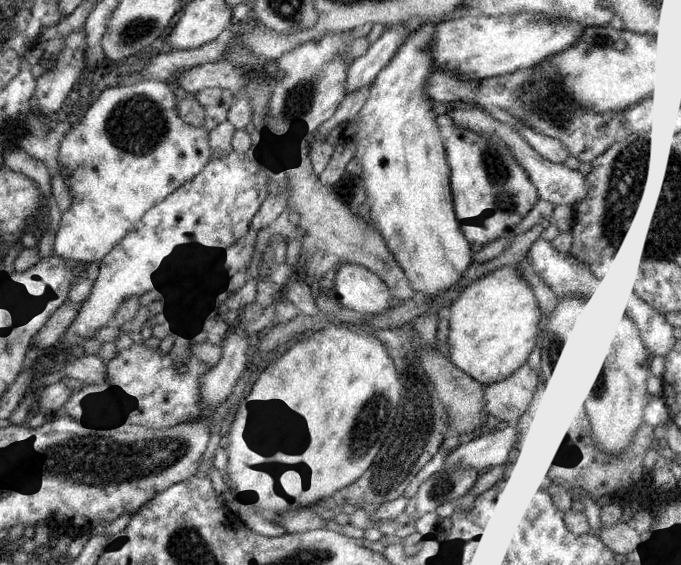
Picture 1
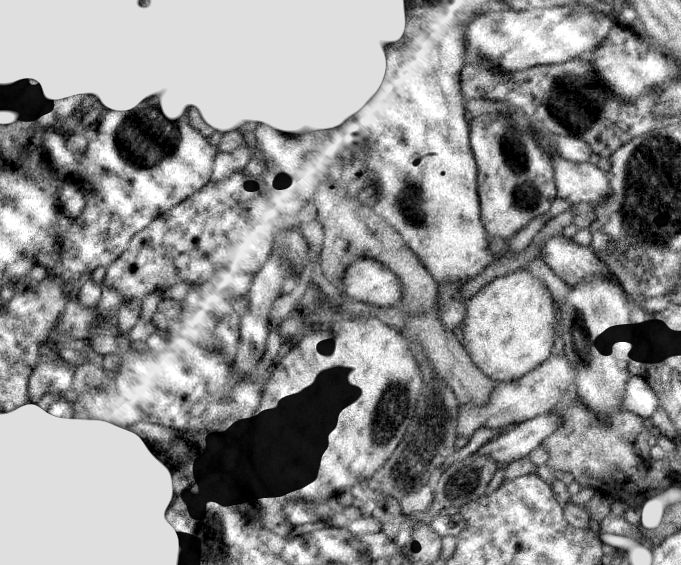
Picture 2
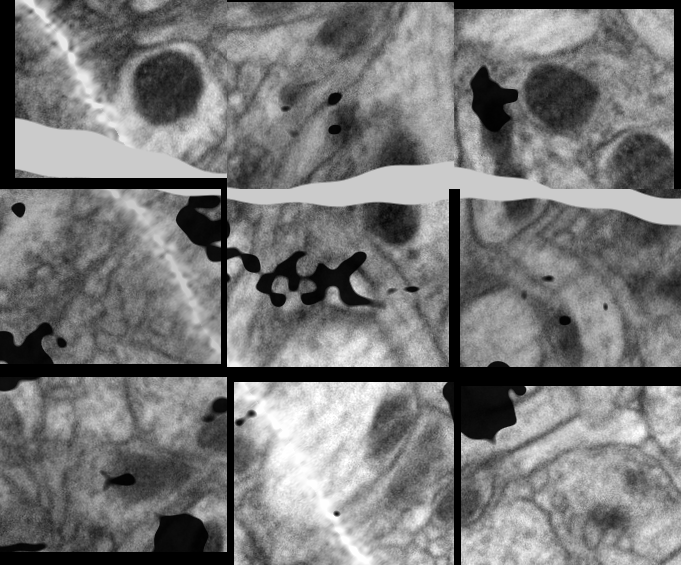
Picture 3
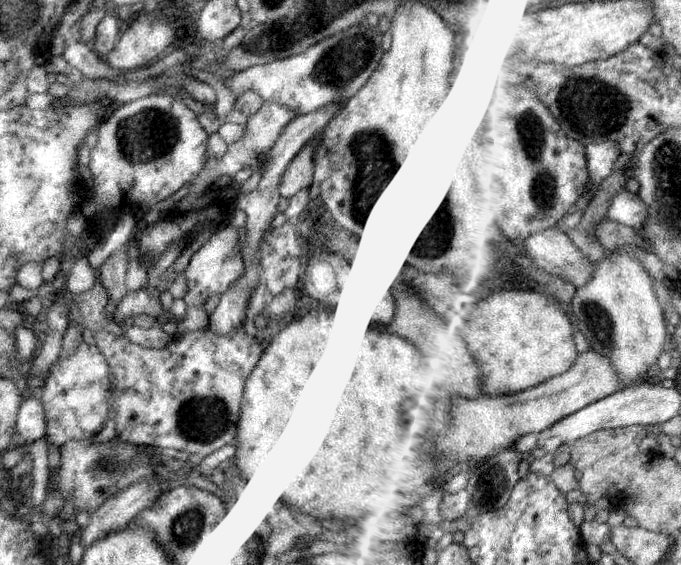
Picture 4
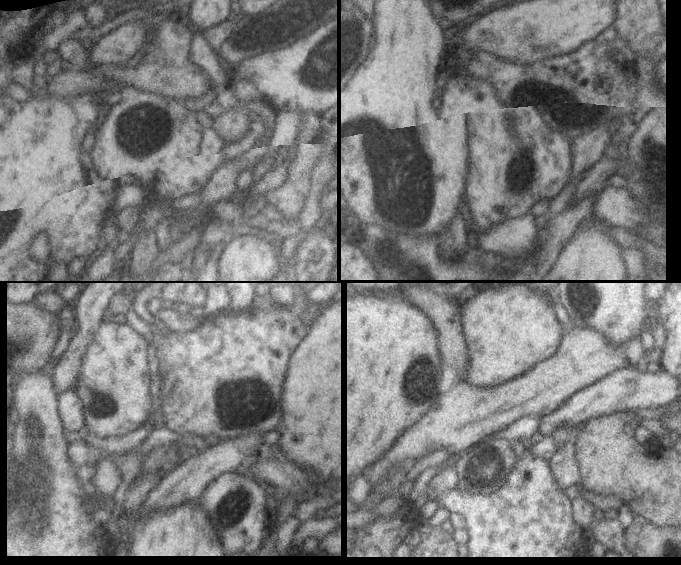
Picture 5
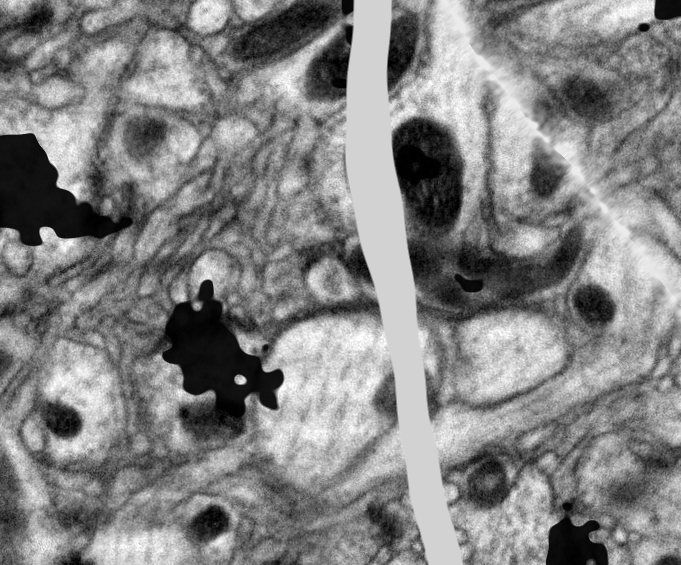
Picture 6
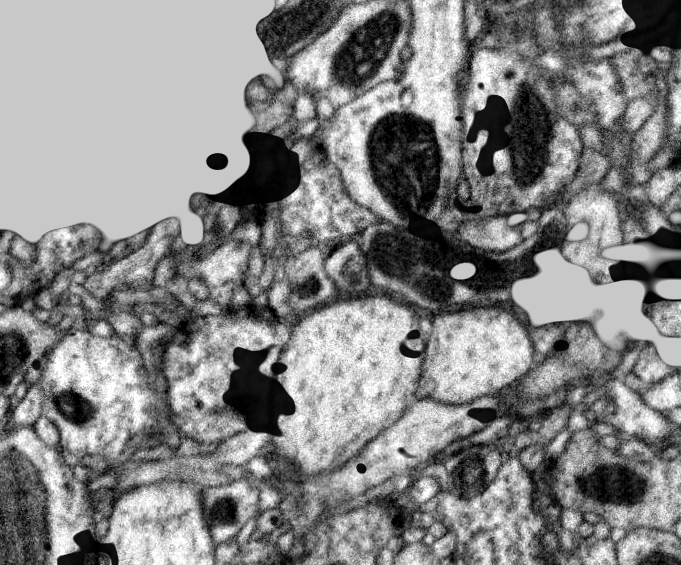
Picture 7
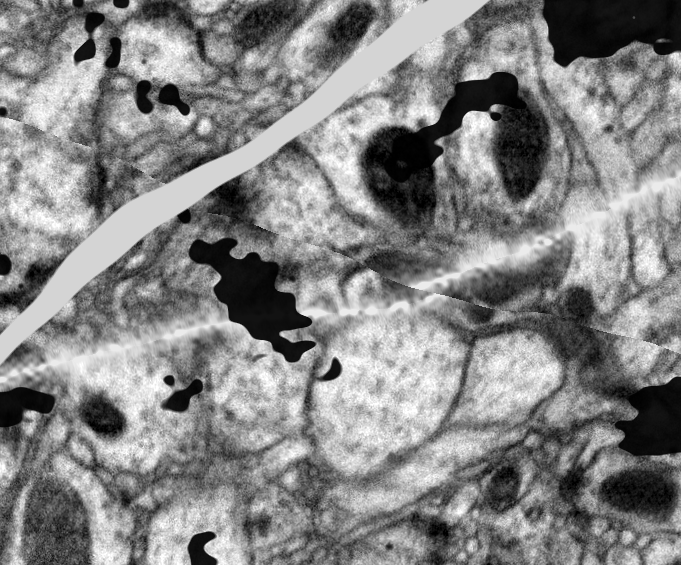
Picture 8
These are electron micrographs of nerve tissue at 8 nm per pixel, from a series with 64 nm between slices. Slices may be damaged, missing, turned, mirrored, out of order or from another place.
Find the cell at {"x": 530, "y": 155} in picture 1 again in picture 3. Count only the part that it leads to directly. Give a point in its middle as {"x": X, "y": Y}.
{"x": 562, "y": 178}

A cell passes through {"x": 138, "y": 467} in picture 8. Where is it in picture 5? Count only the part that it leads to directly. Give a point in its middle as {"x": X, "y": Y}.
{"x": 114, "y": 383}

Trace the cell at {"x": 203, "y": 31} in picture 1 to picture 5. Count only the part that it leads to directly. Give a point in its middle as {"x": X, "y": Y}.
{"x": 213, "y": 5}

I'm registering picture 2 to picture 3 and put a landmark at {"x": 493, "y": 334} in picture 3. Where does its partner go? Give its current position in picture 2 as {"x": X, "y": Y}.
{"x": 501, "y": 323}

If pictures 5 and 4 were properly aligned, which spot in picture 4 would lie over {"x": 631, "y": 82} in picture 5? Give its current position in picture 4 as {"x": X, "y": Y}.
{"x": 680, "y": 82}

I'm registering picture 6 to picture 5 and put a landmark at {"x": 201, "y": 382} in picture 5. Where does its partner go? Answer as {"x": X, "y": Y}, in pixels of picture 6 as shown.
{"x": 165, "y": 403}

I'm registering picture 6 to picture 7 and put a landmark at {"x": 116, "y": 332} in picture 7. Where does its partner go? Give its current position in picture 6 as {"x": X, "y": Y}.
{"x": 102, "y": 340}

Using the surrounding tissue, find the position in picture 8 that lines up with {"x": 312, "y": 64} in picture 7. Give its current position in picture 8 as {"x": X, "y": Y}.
{"x": 285, "y": 57}

